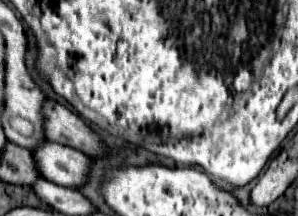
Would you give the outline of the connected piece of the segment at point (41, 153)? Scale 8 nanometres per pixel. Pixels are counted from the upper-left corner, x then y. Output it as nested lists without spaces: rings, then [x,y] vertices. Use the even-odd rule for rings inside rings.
[[[44,139],[40,145],[32,149],[32,157],[36,169],[56,185],[62,187],[78,187],[84,183],[90,159],[68,145],[60,145]]]

